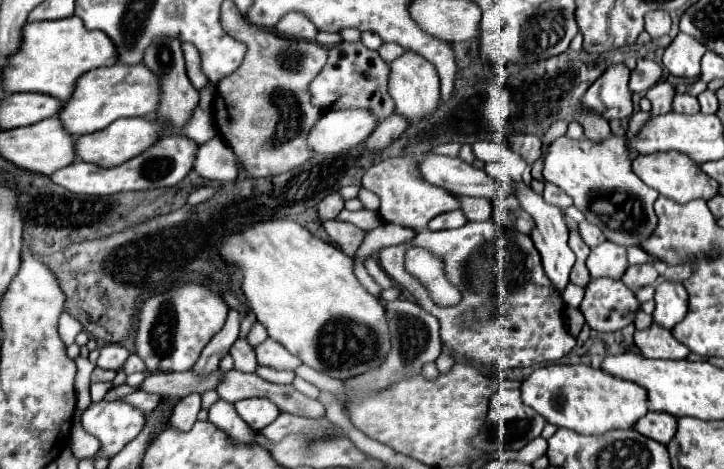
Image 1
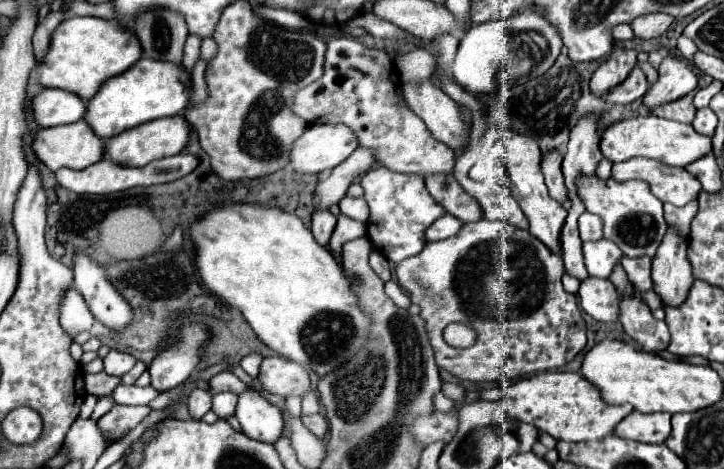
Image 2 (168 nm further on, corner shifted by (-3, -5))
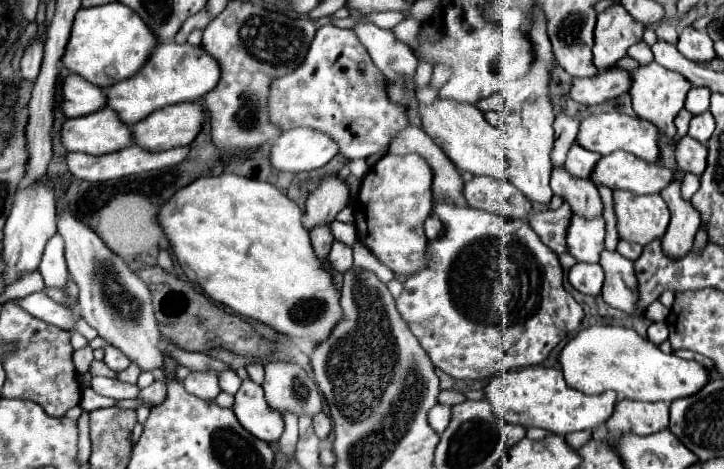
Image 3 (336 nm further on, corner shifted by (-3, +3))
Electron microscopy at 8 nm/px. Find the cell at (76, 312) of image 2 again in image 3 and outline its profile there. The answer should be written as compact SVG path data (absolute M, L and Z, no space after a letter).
M55 234L47 246L45 246L45 254L43 260L39 264L39 272L45 280L45 288L57 288L65 294L65 306L67 308L75 308L77 306L77 298L69 296L67 292L67 280L69 280L69 272L65 266L65 256L63 256L63 242L61 236Z

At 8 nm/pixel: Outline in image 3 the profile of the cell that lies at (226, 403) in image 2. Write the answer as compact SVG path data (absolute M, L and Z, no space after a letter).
M225 370L219 374L219 388L227 394L235 394L241 386L241 378L233 370Z

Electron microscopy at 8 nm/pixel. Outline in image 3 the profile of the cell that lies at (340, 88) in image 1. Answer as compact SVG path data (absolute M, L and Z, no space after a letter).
M331 24L317 30L311 42L311 48L305 56L305 62L295 72L273 80L271 96L269 96L269 112L271 112L273 124L281 126L283 130L309 126L319 132L325 132L339 144L341 154L349 160L355 160L355 158L367 160L373 154L387 152L389 146L393 144L393 138L397 138L397 134L403 128L411 126L409 116L403 108L405 106L391 102L387 78L381 74L381 70L377 70L377 66L373 66L369 52L365 50L365 46L361 46L355 32L343 30Z

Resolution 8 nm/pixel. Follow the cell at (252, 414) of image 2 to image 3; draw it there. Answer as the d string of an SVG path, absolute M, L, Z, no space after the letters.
M251 378L243 380L241 388L237 390L233 412L241 426L259 440L277 442L283 434L283 416L277 414L277 410L269 410L263 388Z

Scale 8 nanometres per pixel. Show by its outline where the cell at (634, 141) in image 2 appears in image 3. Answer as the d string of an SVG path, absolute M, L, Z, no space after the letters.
M605 112L605 114L595 114L595 116L585 118L579 126L577 142L583 148L593 150L601 156L611 154L615 150L631 152L647 162L659 162L659 156L661 156L661 130L645 118L629 116L629 114L621 114L621 112Z

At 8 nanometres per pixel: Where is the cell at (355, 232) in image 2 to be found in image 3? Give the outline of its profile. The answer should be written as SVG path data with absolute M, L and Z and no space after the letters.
M335 240L333 246L331 246L331 254L327 258L329 266L337 272L347 272L349 266L353 266L353 252L351 252L351 246Z

